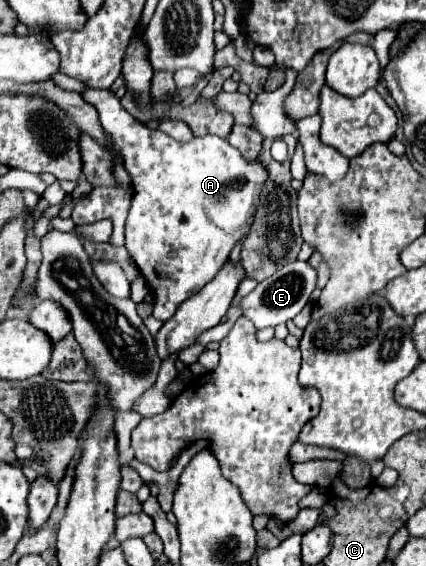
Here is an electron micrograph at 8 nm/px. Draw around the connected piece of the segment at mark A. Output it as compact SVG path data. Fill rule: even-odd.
M86 90L82 96L98 110L102 128L112 138L112 146L118 150L128 174L132 176L134 194L126 218L126 248L156 296L152 316L158 320L169 320L184 300L216 276L228 260L232 246L248 232L262 184L266 180L266 170L258 162L246 162L224 138L204 136L190 142L176 142L160 130L150 130L108 90Z

